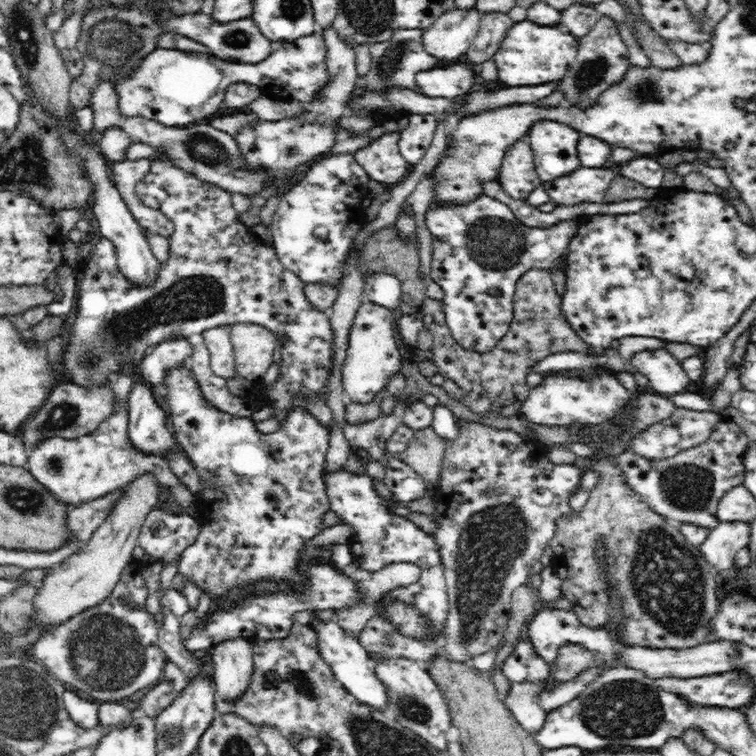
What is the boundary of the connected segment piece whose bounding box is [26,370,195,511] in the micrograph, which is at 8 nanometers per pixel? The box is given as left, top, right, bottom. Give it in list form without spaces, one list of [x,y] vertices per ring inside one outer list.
[[[120,370],[120,374],[117,374],[115,380],[112,381],[112,392],[113,396],[118,396],[124,401],[119,406],[115,406],[113,414],[101,422],[94,432],[72,440],[57,436],[41,438],[41,441],[30,449],[26,468],[63,504],[74,504],[86,498],[95,500],[124,488],[144,473],[152,473],[159,484],[170,488],[176,504],[184,511],[195,504],[192,491],[180,485],[181,481],[170,470],[164,457],[157,457],[152,453],[140,453],[132,447],[128,438],[129,411],[125,402],[132,385],[130,373]]]

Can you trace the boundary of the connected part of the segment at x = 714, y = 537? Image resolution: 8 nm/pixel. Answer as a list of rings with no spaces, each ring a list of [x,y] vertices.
[[[720,522],[709,531],[699,549],[705,561],[715,570],[715,575],[736,569],[736,553],[749,544],[749,523]]]

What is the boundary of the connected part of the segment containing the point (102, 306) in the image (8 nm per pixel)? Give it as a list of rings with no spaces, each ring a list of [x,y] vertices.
[[[155,158],[150,159],[150,170],[148,174],[142,178],[138,184],[136,184],[135,192],[136,195],[140,198],[140,201],[149,208],[158,209],[175,225],[175,232],[173,233],[172,239],[170,240],[170,260],[168,264],[162,268],[162,272],[158,272],[155,281],[144,287],[144,285],[134,285],[130,283],[130,279],[126,278],[126,275],[119,270],[118,262],[116,262],[116,253],[114,244],[110,244],[110,240],[106,238],[101,238],[98,240],[98,244],[91,247],[89,250],[92,253],[90,260],[88,260],[88,268],[86,268],[86,274],[84,274],[83,280],[80,282],[80,292],[77,292],[78,295],[78,316],[76,318],[76,324],[74,324],[74,332],[72,332],[72,344],[66,352],[66,366],[74,378],[74,383],[84,385],[84,388],[92,389],[96,386],[96,382],[102,382],[104,378],[108,378],[110,372],[116,372],[122,364],[126,362],[132,362],[132,360],[142,360],[142,354],[148,346],[156,346],[159,342],[168,340],[168,338],[179,338],[180,336],[187,338],[190,334],[202,334],[205,330],[219,327],[219,326],[231,326],[236,323],[258,323],[260,326],[267,327],[268,330],[272,330],[275,333],[277,342],[279,343],[279,350],[281,351],[281,367],[280,380],[276,384],[276,390],[268,390],[266,387],[266,394],[268,398],[280,408],[280,416],[286,414],[286,410],[290,410],[292,406],[288,404],[290,398],[294,396],[294,392],[318,392],[318,388],[326,382],[326,370],[330,370],[332,366],[332,329],[329,321],[329,313],[321,312],[316,309],[316,306],[312,305],[312,302],[308,301],[305,293],[305,282],[300,280],[300,277],[297,277],[291,270],[288,270],[284,265],[279,261],[279,255],[276,254],[276,251],[271,249],[265,249],[263,243],[257,239],[256,236],[251,236],[252,230],[246,227],[239,218],[238,212],[234,210],[232,203],[232,196],[230,193],[226,192],[219,186],[212,185],[210,183],[206,184],[204,181],[200,181],[200,178],[194,177],[192,174],[185,173],[184,170],[180,170],[177,166],[174,166],[172,161],[165,161],[164,158]]]

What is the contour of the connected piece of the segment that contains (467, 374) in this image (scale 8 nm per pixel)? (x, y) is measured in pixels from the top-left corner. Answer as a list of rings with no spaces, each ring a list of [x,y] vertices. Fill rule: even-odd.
[[[530,267],[517,281],[514,295],[513,319],[508,332],[492,350],[485,351],[484,354],[464,350],[452,338],[445,322],[443,300],[426,299],[422,303],[422,320],[424,328],[433,336],[432,359],[439,368],[439,374],[451,378],[458,385],[462,390],[459,402],[476,414],[508,417],[519,414],[520,404],[528,398],[531,391],[526,383],[526,376],[547,356],[566,352],[585,354],[592,358],[598,355],[568,324],[561,309],[562,299],[556,295],[556,274],[552,274],[547,267]]]

